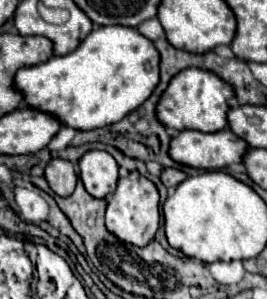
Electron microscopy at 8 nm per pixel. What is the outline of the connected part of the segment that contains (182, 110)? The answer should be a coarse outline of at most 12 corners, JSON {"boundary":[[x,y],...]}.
{"boundary":[[182,70],[156,106],[170,130],[228,128],[234,90],[210,70]]}

